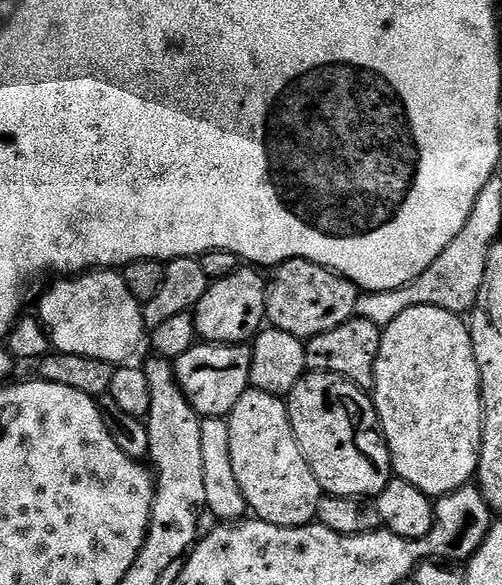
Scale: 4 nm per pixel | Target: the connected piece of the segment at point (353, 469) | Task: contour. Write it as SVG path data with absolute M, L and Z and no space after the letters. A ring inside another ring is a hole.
M305 373L298 384L286 395L286 405L298 448L310 464L318 480L321 491L334 498L375 499L376 495L392 481L394 471L388 441L384 439L384 430L380 427L380 417L375 401L365 391L352 382L339 378L337 374Z

